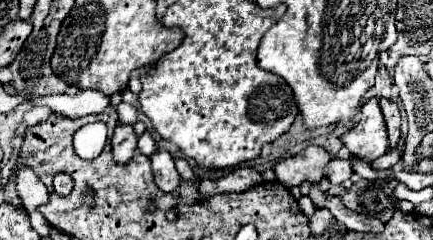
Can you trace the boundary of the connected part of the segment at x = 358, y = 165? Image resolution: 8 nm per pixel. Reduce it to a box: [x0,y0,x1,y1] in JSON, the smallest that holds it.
[352,160,391,181]

